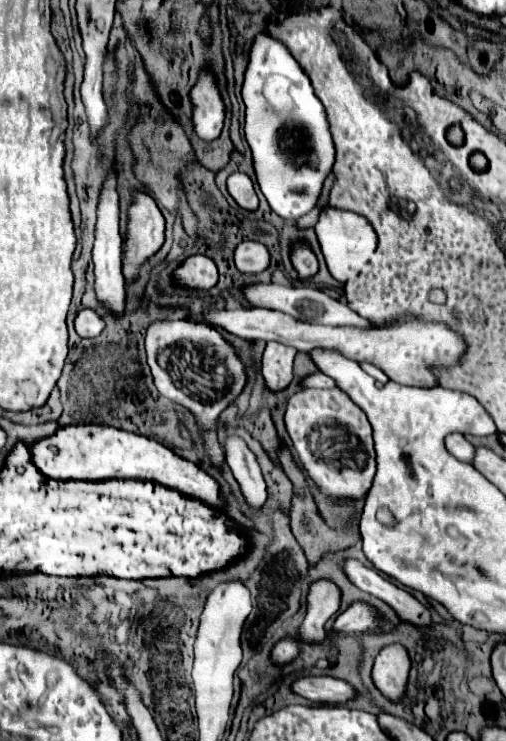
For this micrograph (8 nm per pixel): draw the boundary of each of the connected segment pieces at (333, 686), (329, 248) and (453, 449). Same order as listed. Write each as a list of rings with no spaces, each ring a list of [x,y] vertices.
[[[329,676],[299,678],[293,684],[293,692],[317,704],[341,704],[359,696],[355,686],[339,678],[329,678]]]
[[[325,208],[315,226],[315,234],[319,240],[321,252],[325,256],[327,268],[329,268],[331,276],[339,282],[345,282],[353,272],[359,272],[369,262],[369,258],[377,246],[377,238],[375,238],[375,232],[371,230],[371,224],[367,224],[367,220],[359,218],[357,214],[343,212],[343,210]]]
[[[463,434],[447,436],[447,450],[461,462],[471,464],[475,458],[475,446]]]

